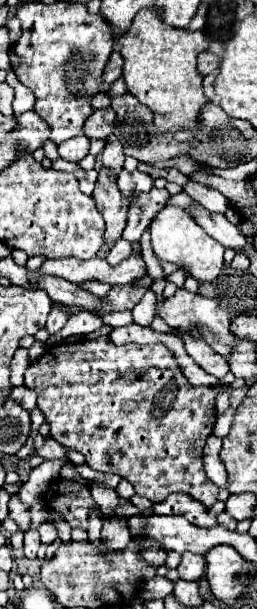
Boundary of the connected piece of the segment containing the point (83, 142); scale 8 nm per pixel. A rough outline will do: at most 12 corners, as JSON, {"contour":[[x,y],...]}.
{"contour":[[85,135],[59,145],[59,157],[79,163],[89,153]]}

